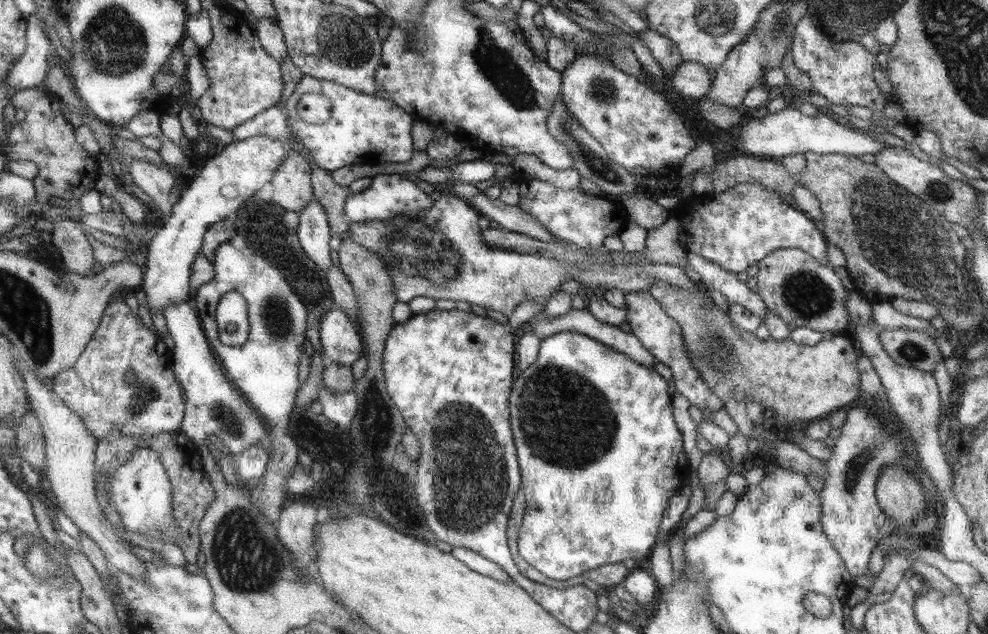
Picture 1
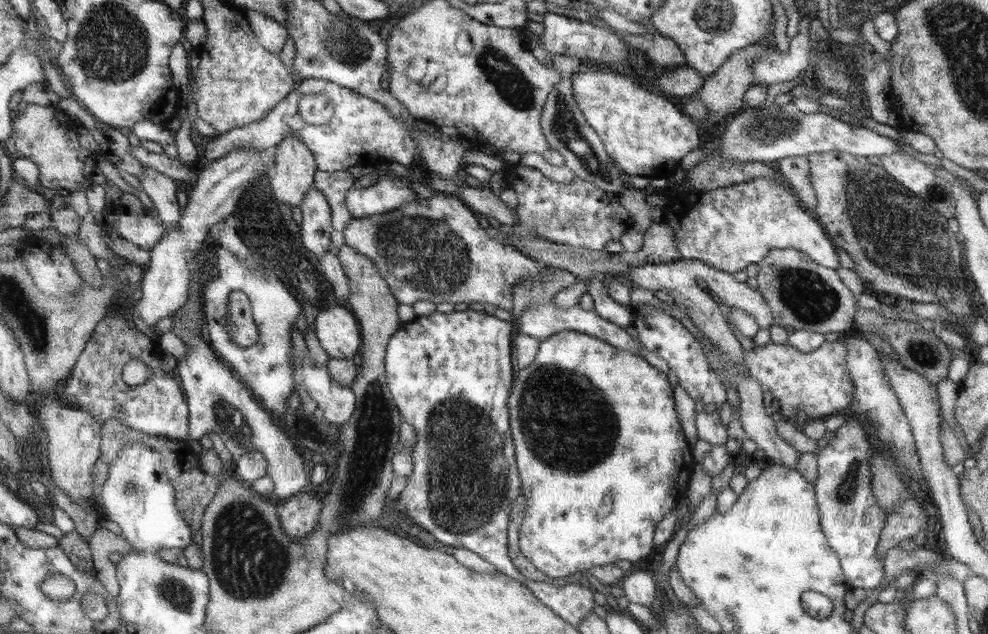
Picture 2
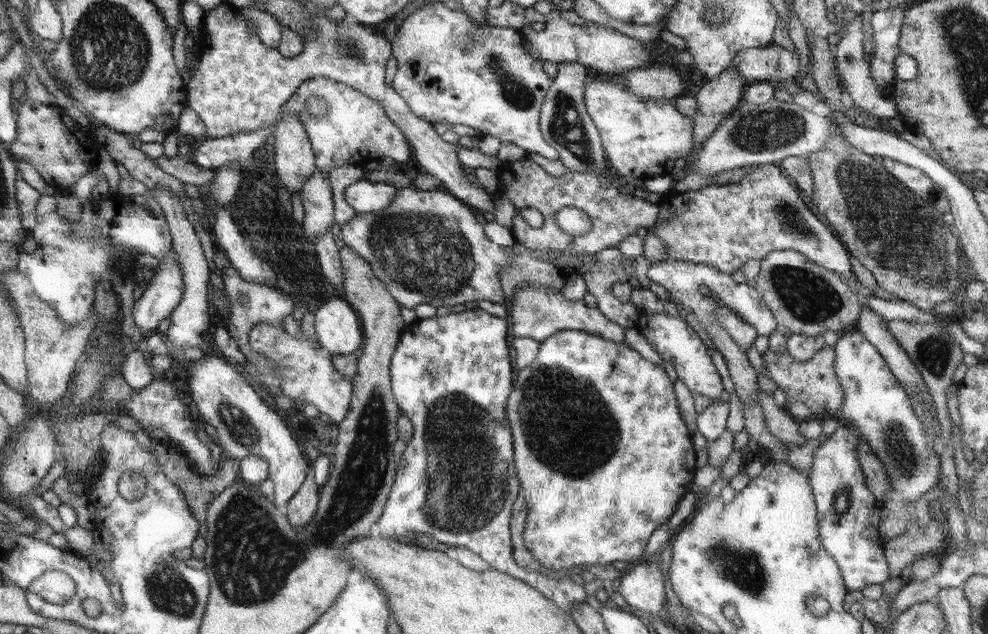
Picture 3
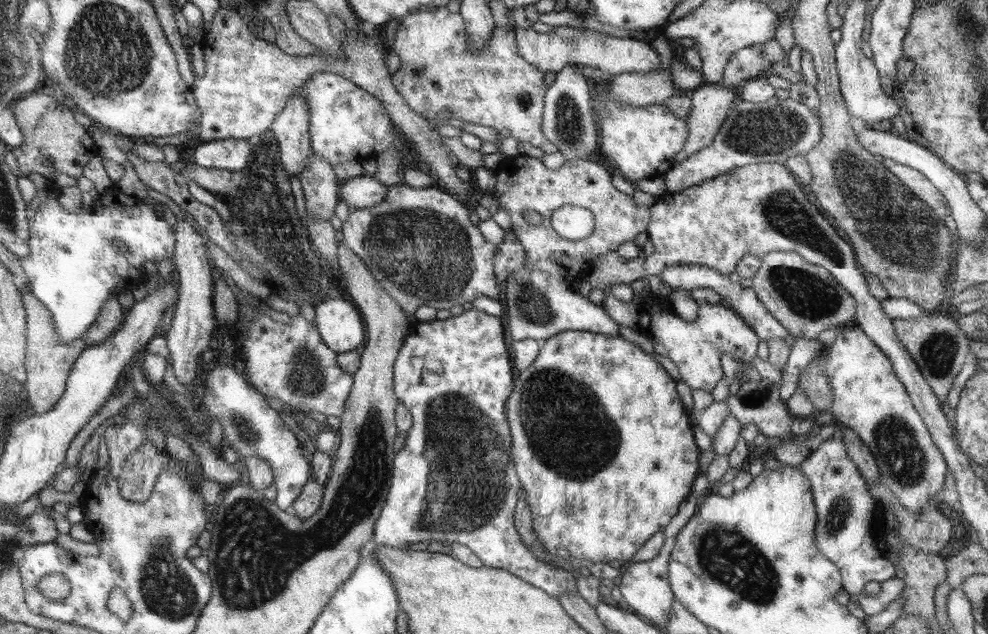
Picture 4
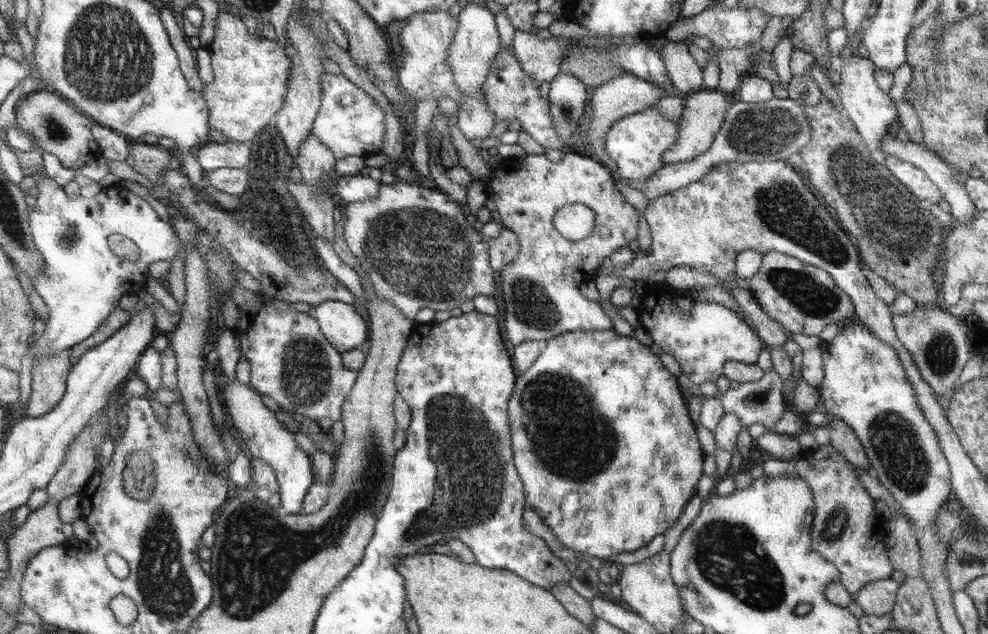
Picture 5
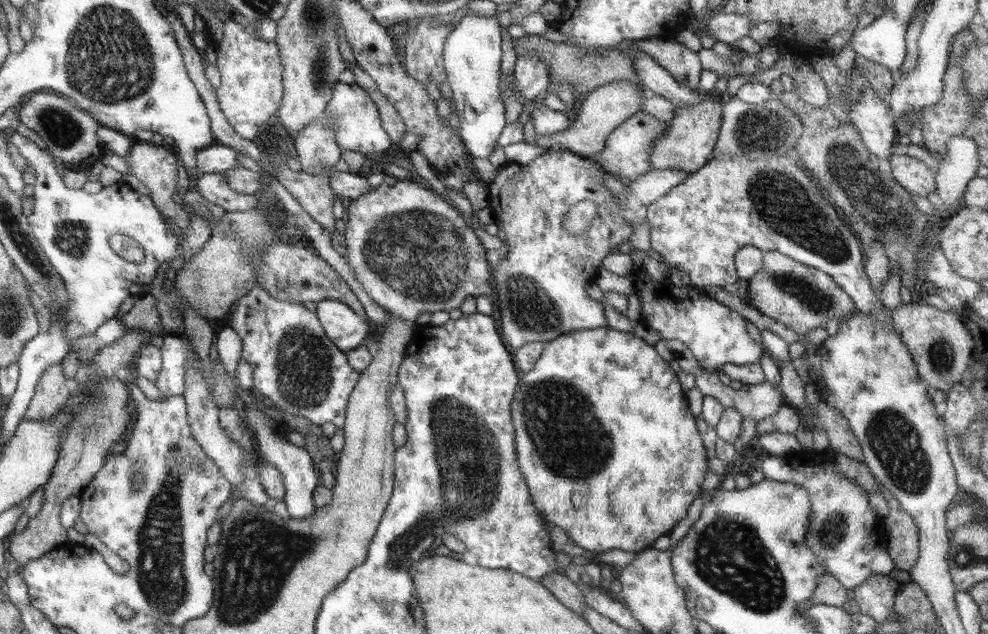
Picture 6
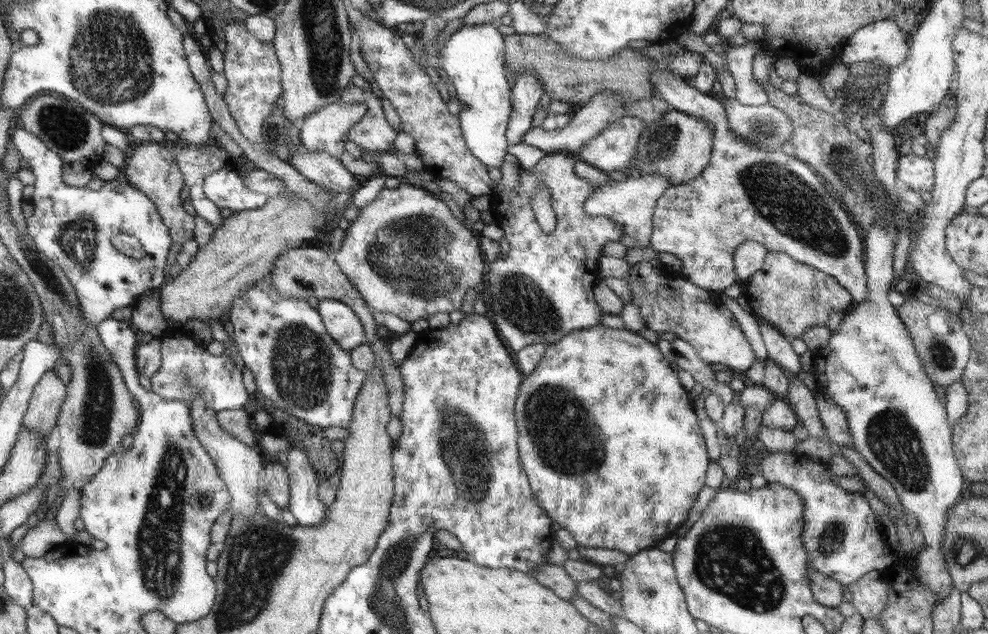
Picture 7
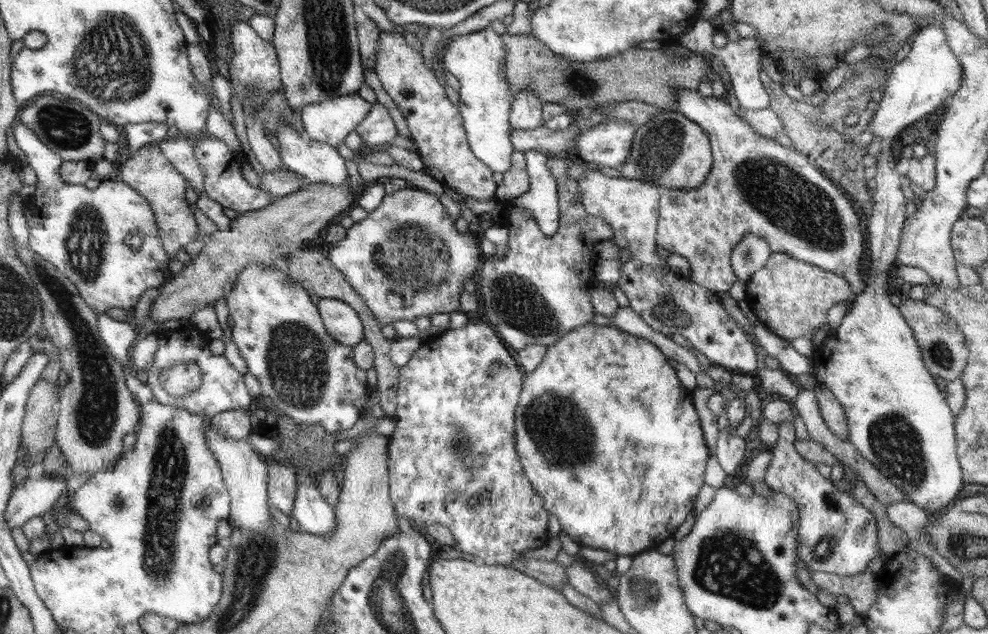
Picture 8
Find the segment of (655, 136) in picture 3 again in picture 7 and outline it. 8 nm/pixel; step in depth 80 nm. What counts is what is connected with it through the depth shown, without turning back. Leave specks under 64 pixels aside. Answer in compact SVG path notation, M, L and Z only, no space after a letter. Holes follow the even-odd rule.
M626 115L624 118L617 120L614 124L611 124L602 134L597 138L590 140L586 151L577 153L578 160L582 160L588 165L594 166L596 169L600 169L604 173L609 172L621 172L630 177L630 165L632 165L632 158L637 156L637 146L640 135L643 128L649 125L641 118L635 116Z

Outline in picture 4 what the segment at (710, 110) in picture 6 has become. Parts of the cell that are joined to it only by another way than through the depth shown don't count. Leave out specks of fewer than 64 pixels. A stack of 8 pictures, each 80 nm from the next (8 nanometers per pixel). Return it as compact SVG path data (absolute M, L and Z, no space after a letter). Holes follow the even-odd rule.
M722 81L705 83L690 94L692 101L687 122L688 138L684 148L674 156L676 163L684 162L705 146L710 146L715 134L726 120L730 108L738 98L736 88L731 89Z

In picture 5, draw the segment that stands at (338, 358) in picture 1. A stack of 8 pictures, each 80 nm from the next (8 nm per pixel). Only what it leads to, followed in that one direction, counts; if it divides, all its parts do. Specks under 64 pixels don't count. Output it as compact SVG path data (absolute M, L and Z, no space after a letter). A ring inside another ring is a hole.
M326 300L313 306L308 314L318 321L326 340L329 340L338 352L360 348L368 338L366 320L356 312L355 306L350 304Z

